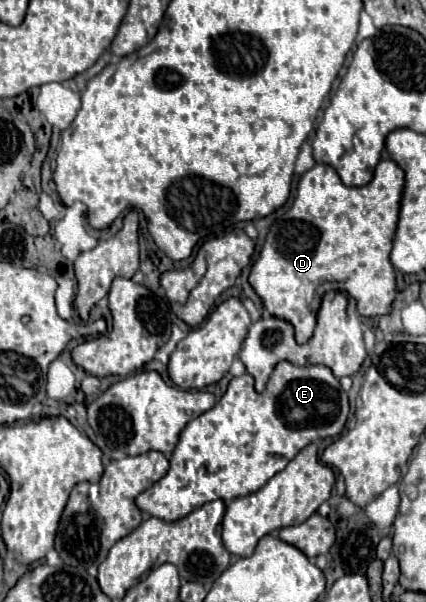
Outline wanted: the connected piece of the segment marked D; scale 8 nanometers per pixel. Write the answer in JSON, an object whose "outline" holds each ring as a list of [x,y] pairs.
{"outline":[[[379,161],[375,167],[375,177],[371,183],[361,187],[347,187],[337,177],[335,169],[329,165],[315,165],[307,173],[303,173],[297,197],[293,201],[293,207],[277,221],[273,223],[265,245],[259,253],[259,259],[251,267],[249,283],[257,291],[257,295],[263,299],[263,305],[267,311],[275,317],[281,317],[285,321],[291,321],[295,327],[295,339],[299,343],[307,343],[313,335],[313,325],[317,321],[319,303],[315,303],[313,291],[317,295],[317,289],[327,281],[343,281],[343,291],[347,291],[353,299],[357,299],[357,311],[363,317],[381,317],[389,315],[393,311],[393,301],[397,297],[397,277],[395,269],[391,265],[391,247],[393,247],[393,235],[399,221],[399,203],[403,197],[405,187],[405,173],[395,161]]]}

